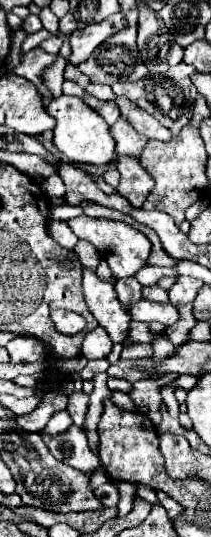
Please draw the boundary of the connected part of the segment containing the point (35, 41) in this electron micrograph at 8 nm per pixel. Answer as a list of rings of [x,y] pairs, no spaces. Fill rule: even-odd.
[[[41,29],[41,31],[37,31],[37,33],[33,33],[33,35],[29,35],[27,39],[25,39],[25,43],[23,43],[23,53],[27,53],[27,49],[33,49],[33,47],[39,47],[45,39],[49,39],[49,37],[53,37],[47,29]]]

